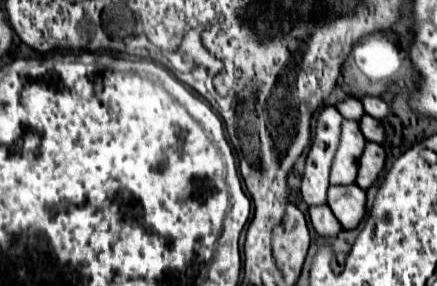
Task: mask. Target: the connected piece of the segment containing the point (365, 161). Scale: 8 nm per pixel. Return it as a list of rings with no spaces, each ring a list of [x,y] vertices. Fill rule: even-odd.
[[[366,142],[364,154],[360,156],[360,168],[358,168],[358,178],[356,178],[356,184],[362,190],[366,190],[378,178],[380,170],[384,168],[384,160],[386,160],[384,148],[376,142]]]

